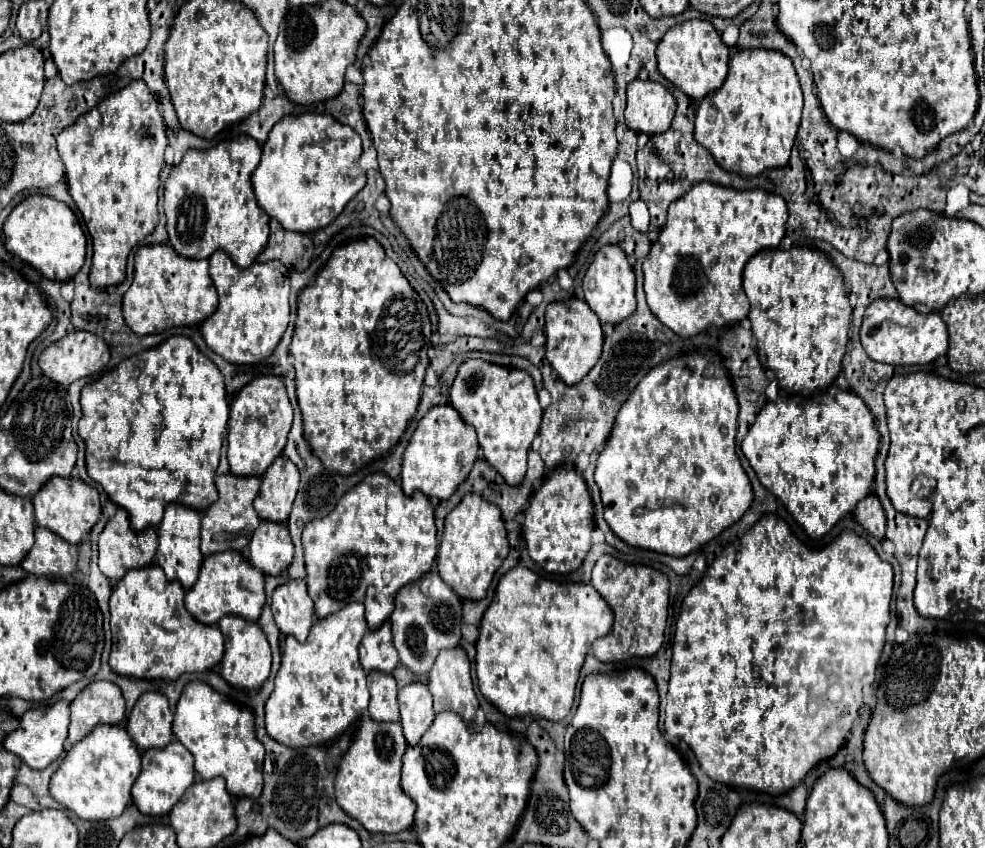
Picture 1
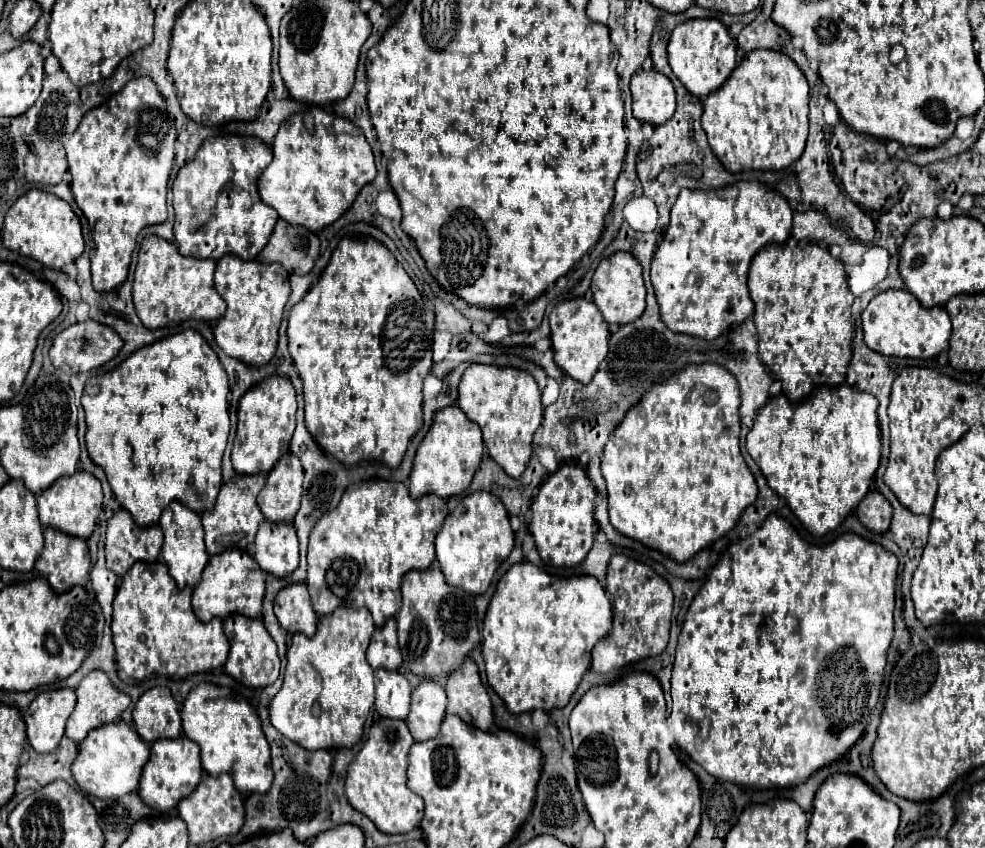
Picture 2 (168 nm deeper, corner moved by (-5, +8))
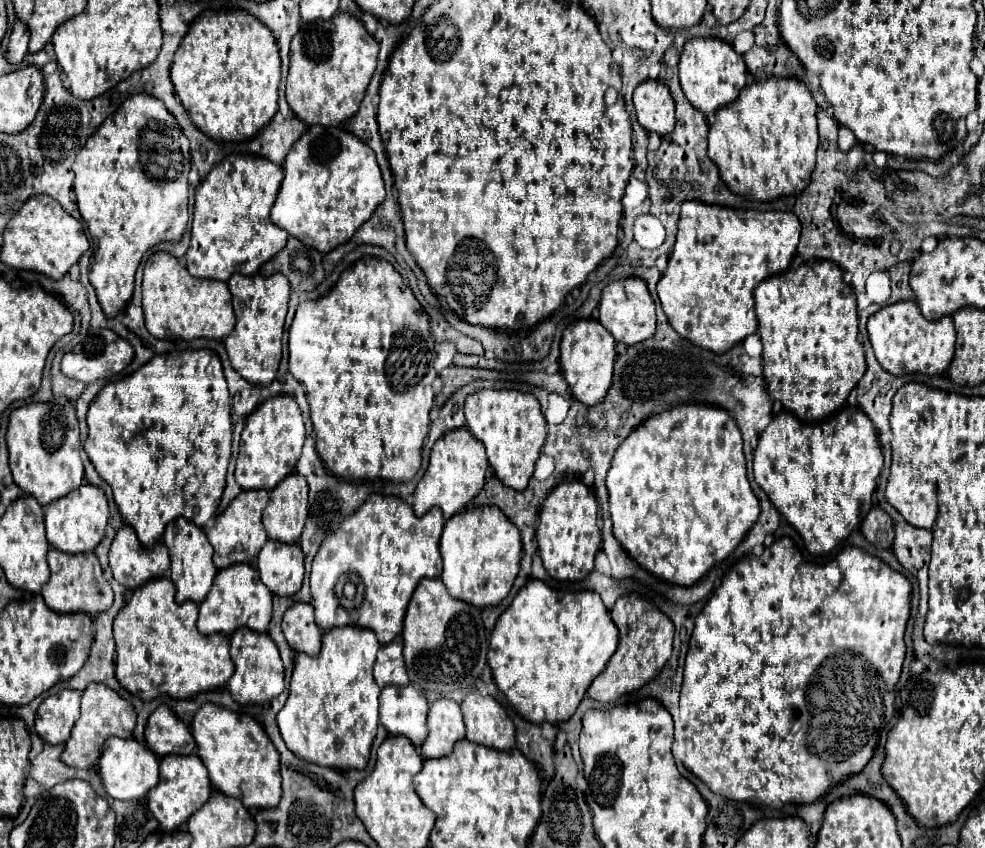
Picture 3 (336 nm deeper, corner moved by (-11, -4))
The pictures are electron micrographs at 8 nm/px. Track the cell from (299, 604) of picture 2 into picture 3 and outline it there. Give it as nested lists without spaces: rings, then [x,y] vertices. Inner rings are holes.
[[[292,604],[282,618],[282,632],[296,652],[318,656],[322,630],[314,622],[314,608],[310,604]]]

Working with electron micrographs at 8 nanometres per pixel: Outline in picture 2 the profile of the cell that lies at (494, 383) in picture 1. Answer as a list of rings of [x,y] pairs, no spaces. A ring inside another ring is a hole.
[[[470,364],[458,388],[458,408],[482,428],[492,460],[512,478],[522,476],[532,458],[532,436],[542,424],[542,402],[536,380],[518,368]]]

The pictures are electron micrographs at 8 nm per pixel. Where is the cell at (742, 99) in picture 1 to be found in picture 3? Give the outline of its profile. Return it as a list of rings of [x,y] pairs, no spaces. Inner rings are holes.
[[[768,76],[768,80],[756,80],[748,84],[736,102],[716,110],[708,136],[708,156],[718,166],[722,180],[732,192],[752,196],[756,200],[776,200],[778,196],[804,190],[816,164],[816,146],[816,102],[806,84],[794,76],[780,80],[776,80],[776,76]]]

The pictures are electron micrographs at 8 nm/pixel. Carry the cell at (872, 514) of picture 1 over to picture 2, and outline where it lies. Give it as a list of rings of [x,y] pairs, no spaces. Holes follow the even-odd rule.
[[[868,492],[862,504],[858,504],[856,514],[860,522],[876,534],[884,534],[892,522],[892,506],[880,492]]]

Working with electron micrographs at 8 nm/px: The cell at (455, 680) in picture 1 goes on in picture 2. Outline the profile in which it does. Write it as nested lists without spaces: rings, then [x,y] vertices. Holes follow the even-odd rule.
[[[466,658],[460,670],[452,672],[446,682],[448,714],[460,716],[466,724],[488,732],[494,724],[492,700],[480,680],[478,666],[472,658]]]

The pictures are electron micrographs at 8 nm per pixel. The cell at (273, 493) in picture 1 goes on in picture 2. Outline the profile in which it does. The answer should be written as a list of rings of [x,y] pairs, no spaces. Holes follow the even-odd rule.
[[[294,454],[282,456],[258,494],[258,508],[268,522],[292,522],[302,498],[302,464]]]

